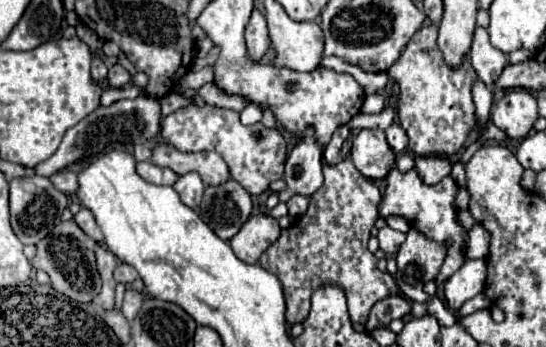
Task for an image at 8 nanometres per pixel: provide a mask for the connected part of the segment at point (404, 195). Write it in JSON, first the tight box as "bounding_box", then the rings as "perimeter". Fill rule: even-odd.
{"bounding_box":[379,167,467,283],"perimeter":[[[393,167],[389,171],[389,175],[385,177],[387,185],[385,185],[385,195],[381,199],[379,205],[379,213],[381,217],[389,217],[389,215],[401,215],[409,221],[411,227],[417,227],[417,231],[421,231],[425,237],[429,239],[445,239],[451,243],[449,247],[449,255],[445,257],[445,263],[441,265],[441,271],[437,275],[437,283],[445,283],[465,261],[461,247],[465,245],[467,239],[467,231],[457,223],[455,217],[455,195],[457,195],[457,185],[453,181],[453,177],[445,177],[441,179],[437,185],[427,187],[425,183],[421,183],[419,175],[411,169],[407,173],[401,173],[397,167]]]}

